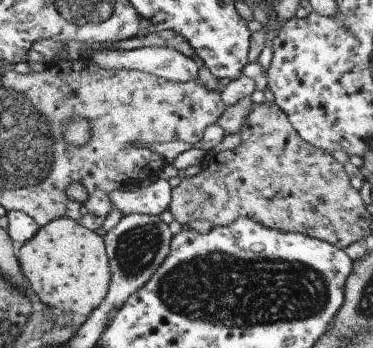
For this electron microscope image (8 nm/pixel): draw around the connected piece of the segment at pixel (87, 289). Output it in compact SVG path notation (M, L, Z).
M57 218L40 227L35 237L24 243L19 249L18 261L30 289L53 311L88 316L101 305L107 295L111 281L111 268L102 233L91 231L74 219Z

